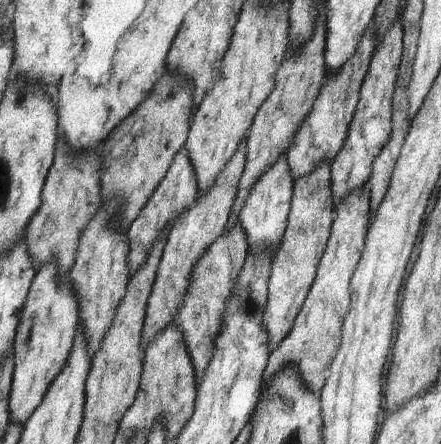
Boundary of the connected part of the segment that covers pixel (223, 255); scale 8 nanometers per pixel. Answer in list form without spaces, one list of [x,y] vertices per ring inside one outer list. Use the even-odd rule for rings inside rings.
[[[239,225],[233,226],[231,230],[221,231],[220,238],[205,251],[192,271],[188,295],[185,296],[185,306],[181,308],[176,323],[184,332],[185,346],[188,348],[192,364],[195,366],[196,388],[200,387],[205,368],[211,360],[211,348],[213,348],[213,340],[221,326],[221,314],[225,310],[227,300],[231,298],[235,280],[240,278],[247,251],[248,241],[244,229]]]

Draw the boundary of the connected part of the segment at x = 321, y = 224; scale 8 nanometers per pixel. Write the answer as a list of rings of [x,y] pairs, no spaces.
[[[321,160],[321,164],[313,168],[313,172],[292,182],[290,209],[281,242],[271,262],[267,278],[267,300],[265,300],[265,310],[261,314],[261,324],[267,332],[269,352],[277,347],[285,338],[285,334],[291,330],[293,320],[313,282],[317,265],[329,238],[334,212],[329,188],[329,164],[329,160]]]

